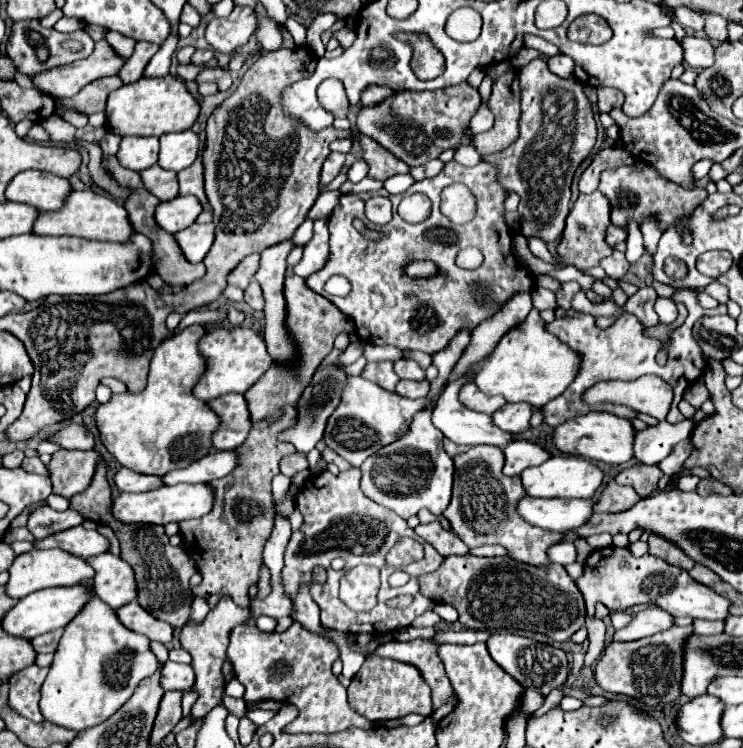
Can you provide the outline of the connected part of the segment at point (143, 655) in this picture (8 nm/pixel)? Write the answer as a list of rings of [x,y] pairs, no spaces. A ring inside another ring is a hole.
[[[92,580],[78,584],[90,588],[90,602],[84,604],[84,610],[80,610],[80,614],[66,626],[46,682],[42,684],[40,698],[40,710],[46,720],[76,732],[96,726],[112,716],[132,696],[140,680],[158,670],[158,660],[150,650],[148,638],[128,632],[118,622],[116,614],[106,614],[106,604],[96,596]],[[106,668],[112,668],[114,684],[106,674]]]

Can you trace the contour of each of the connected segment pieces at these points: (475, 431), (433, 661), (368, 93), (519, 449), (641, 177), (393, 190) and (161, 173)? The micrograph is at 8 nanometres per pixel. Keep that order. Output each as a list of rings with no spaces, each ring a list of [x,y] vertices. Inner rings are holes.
[[[469,373],[466,376],[454,380],[444,392],[442,396],[438,398],[438,404],[434,408],[434,414],[432,414],[432,424],[452,442],[456,444],[470,444],[470,446],[478,446],[478,444],[492,444],[492,446],[498,446],[498,448],[504,448],[510,440],[512,440],[512,434],[496,428],[490,420],[488,414],[480,414],[476,410],[468,410],[464,404],[460,404],[458,400],[458,390],[462,384],[473,382],[473,373]]]
[[[392,640],[392,642],[380,644],[376,648],[376,654],[384,656],[384,658],[396,658],[396,660],[414,664],[424,674],[424,680],[432,688],[434,710],[438,710],[454,694],[450,680],[444,672],[444,664],[440,662],[440,658],[436,654],[436,648],[438,646],[432,640],[412,640],[412,642]]]
[[[368,86],[364,92],[362,92],[362,98],[360,98],[360,102],[362,104],[376,104],[376,102],[380,102],[380,100],[384,100],[388,94],[392,94],[392,88],[388,88],[388,86]]]
[[[524,440],[510,442],[504,448],[504,456],[506,456],[506,464],[504,464],[506,476],[520,476],[526,468],[538,466],[550,458],[550,454],[544,448],[540,448],[534,442],[524,442]]]
[[[620,166],[620,168],[608,168],[600,176],[600,192],[610,200],[612,206],[612,222],[616,226],[626,228],[626,220],[642,220],[650,214],[658,216],[662,220],[662,230],[666,230],[674,220],[692,214],[692,210],[704,202],[708,192],[704,188],[682,188],[672,184],[670,180],[664,180],[658,176],[658,172],[652,166],[646,166],[644,170],[638,170],[634,166]]]
[[[394,174],[392,178],[388,178],[388,180],[384,182],[384,188],[386,188],[390,194],[398,194],[398,192],[404,194],[404,190],[406,190],[412,182],[414,182],[414,178],[412,178],[410,174]]]
[[[158,164],[150,166],[148,170],[140,172],[144,188],[148,192],[152,192],[156,198],[160,198],[160,202],[164,200],[172,200],[178,196],[178,180],[176,180],[176,172],[170,170],[162,170]]]

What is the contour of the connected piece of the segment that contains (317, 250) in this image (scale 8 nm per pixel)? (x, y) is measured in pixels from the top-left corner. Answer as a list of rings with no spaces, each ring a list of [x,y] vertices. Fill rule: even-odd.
[[[316,220],[312,240],[304,246],[302,260],[294,266],[294,274],[306,278],[312,272],[322,270],[326,262],[328,262],[328,224],[326,220]]]

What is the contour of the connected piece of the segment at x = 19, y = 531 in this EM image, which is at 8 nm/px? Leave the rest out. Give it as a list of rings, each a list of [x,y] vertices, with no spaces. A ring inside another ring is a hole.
[[[27,527],[20,528],[9,528],[5,534],[5,542],[7,544],[12,544],[16,541],[29,541],[33,542],[34,537],[28,531]]]

